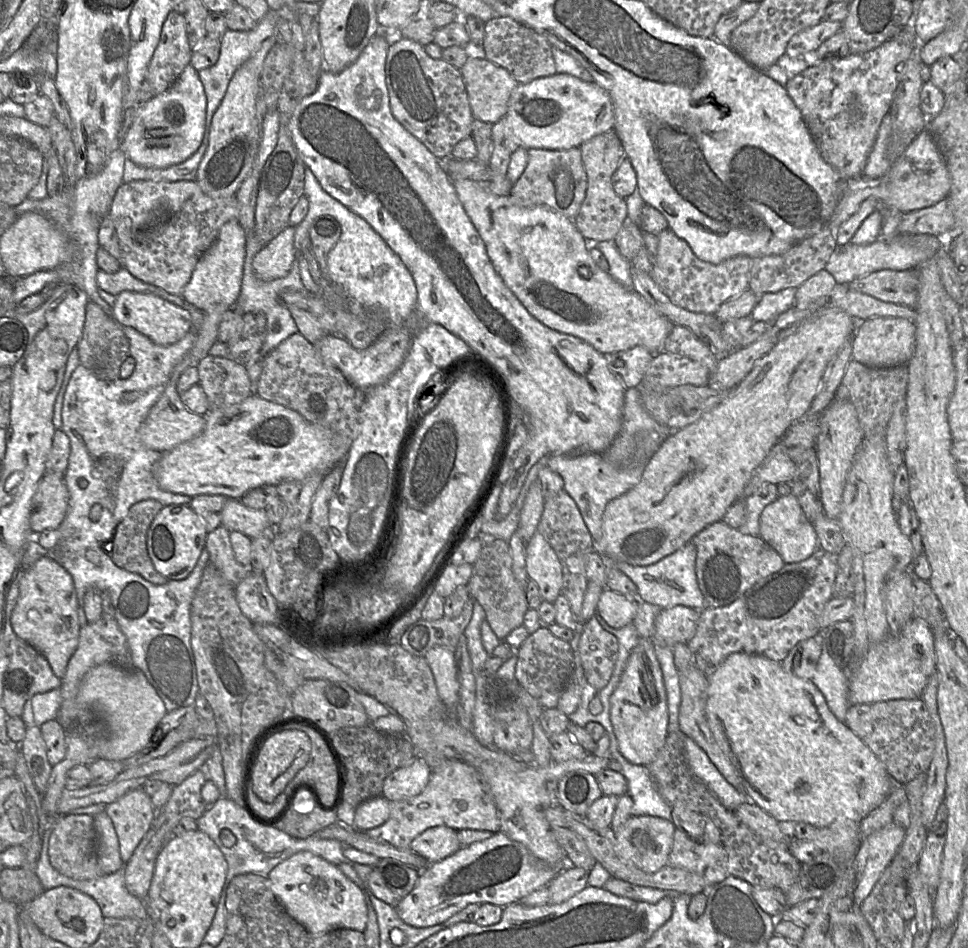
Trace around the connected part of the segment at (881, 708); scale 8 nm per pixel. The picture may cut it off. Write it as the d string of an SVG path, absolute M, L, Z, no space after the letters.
M891 699L852 705L844 723L884 764L896 784L905 785L928 771L935 748L935 727L925 703L919 699Z

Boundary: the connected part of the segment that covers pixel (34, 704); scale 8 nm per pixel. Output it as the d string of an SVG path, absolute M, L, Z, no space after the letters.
M59 688L36 694L26 701L21 718L27 728L33 725L41 727L45 722L57 718L60 703Z

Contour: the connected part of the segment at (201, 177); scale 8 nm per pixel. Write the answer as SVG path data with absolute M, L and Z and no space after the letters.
M268 37L255 54L237 69L213 116L209 144L201 159L195 179L201 190L212 198L235 195L253 167L261 142L261 134L255 117L256 98L261 88L260 78L264 61L275 44L275 37Z

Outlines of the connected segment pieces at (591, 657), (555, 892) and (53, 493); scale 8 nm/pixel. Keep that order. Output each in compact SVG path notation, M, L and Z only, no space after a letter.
M598 613L581 625L578 651L588 683L596 689L604 688L610 680L618 655L616 637L605 631L598 622Z
M568 866L561 870L548 884L550 899L548 904L562 903L587 886L589 872L583 868Z
M46 472L32 502L29 527L34 535L58 529L69 508L69 492L64 475Z

